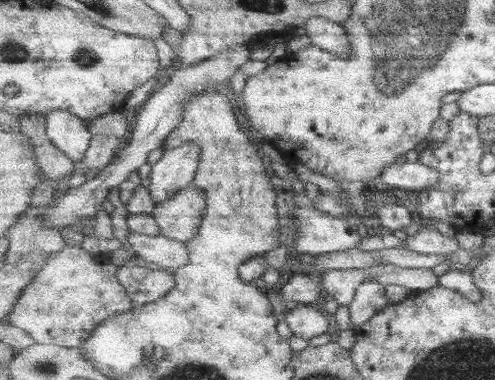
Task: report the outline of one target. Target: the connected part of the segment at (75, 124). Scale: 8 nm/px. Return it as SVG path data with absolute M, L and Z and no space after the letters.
M55 110L46 118L54 144L77 165L83 163L94 139L93 132L89 130L92 120L85 120L67 110Z

